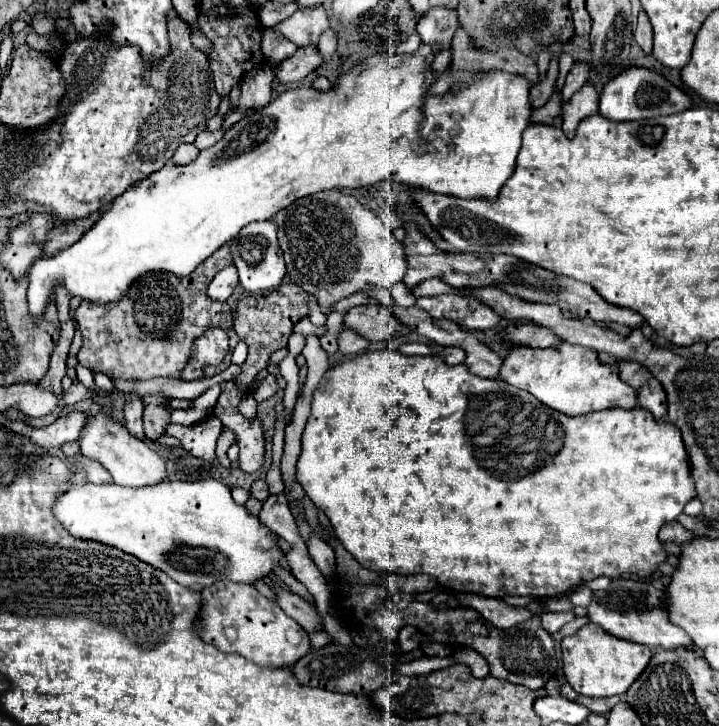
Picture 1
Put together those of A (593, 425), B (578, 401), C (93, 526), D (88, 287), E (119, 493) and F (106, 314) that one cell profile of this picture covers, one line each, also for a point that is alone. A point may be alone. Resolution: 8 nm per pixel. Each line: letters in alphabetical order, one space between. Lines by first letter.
A
B
C E
D
F

